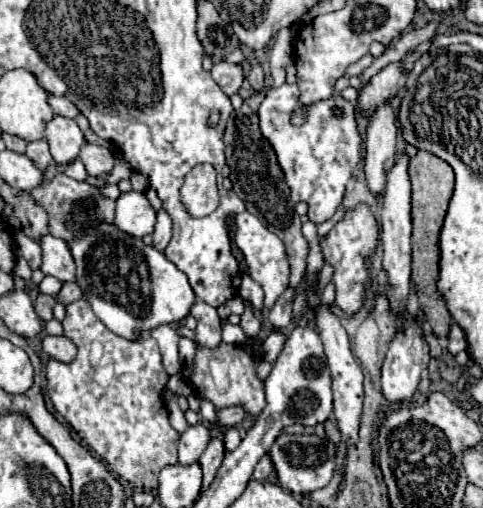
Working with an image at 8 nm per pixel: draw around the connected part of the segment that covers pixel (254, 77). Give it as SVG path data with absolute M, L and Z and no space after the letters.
M254 65L254 67L250 69L248 81L250 81L250 85L252 85L254 91L260 91L260 89L262 89L262 85L264 85L264 71L262 71L260 65Z

